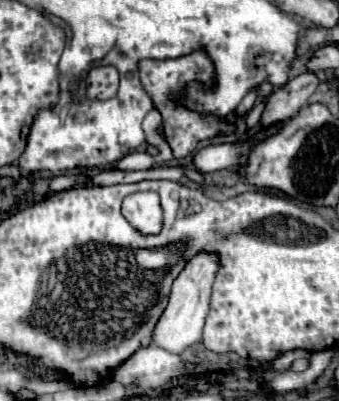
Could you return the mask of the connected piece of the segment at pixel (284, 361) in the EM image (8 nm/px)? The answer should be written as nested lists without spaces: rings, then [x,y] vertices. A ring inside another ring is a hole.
[[[301,349],[287,351],[287,353],[283,353],[281,357],[277,357],[273,363],[269,363],[269,367],[271,367],[273,371],[283,371],[283,369],[291,367],[291,363],[293,363],[295,359],[309,359],[309,357],[311,357],[311,353],[307,353],[307,351],[301,351]]]

